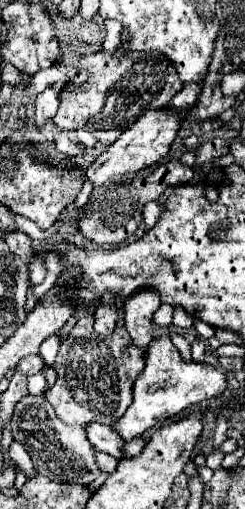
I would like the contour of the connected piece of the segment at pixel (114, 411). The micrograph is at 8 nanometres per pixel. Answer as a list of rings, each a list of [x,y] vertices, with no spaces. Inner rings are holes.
[[[79,309],[77,325],[69,337],[61,343],[57,359],[53,363],[57,371],[55,385],[45,393],[59,419],[69,425],[85,425],[87,421],[99,421],[111,425],[115,417],[121,417],[131,403],[131,383],[143,371],[143,349],[131,345],[131,337],[125,327],[115,327],[107,337],[95,335],[93,313]]]

